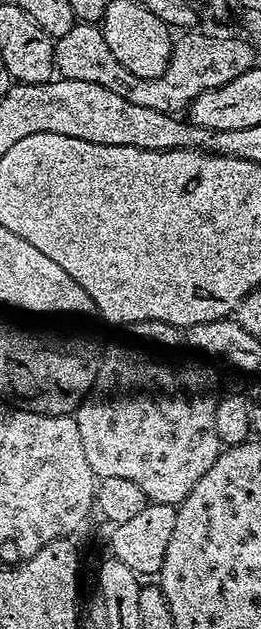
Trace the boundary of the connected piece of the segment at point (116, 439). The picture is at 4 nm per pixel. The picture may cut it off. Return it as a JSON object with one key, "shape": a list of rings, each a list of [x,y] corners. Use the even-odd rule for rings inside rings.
{"shape":[[[136,323],[119,335],[122,336],[107,351],[105,348],[101,352],[94,384],[76,412],[84,458],[99,480],[120,477],[133,481],[144,489],[150,503],[177,507],[196,489],[196,481],[212,469],[220,453],[216,437],[218,379],[202,364],[205,362],[195,361],[187,354],[179,332],[167,323]]]}

